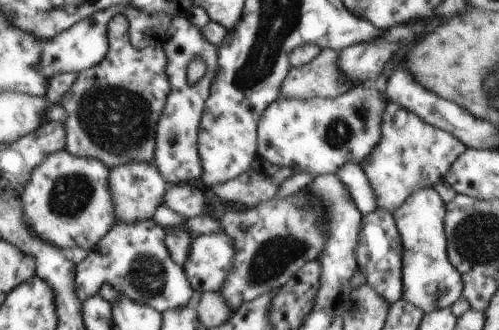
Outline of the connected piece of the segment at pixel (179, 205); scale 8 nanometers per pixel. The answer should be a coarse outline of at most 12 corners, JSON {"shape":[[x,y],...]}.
{"shape":[[186,183],[169,185],[162,202],[175,215],[209,210],[203,190]]}

